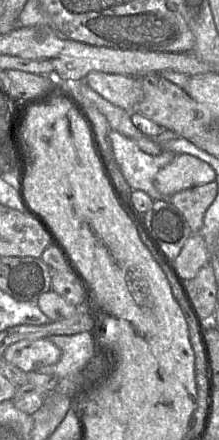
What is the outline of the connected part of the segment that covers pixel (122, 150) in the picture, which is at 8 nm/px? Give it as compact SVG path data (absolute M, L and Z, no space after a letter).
M111 130L109 139L116 162L120 171L132 190L142 190L146 192L153 200L163 199L154 185L154 179L160 169L171 163L176 153L170 150L163 150L160 155L154 156L143 152L140 147L131 138L128 138L116 130Z

